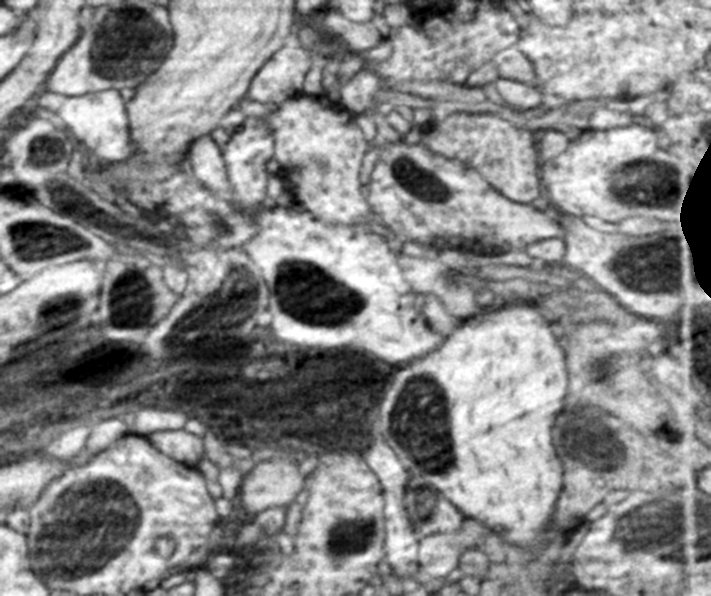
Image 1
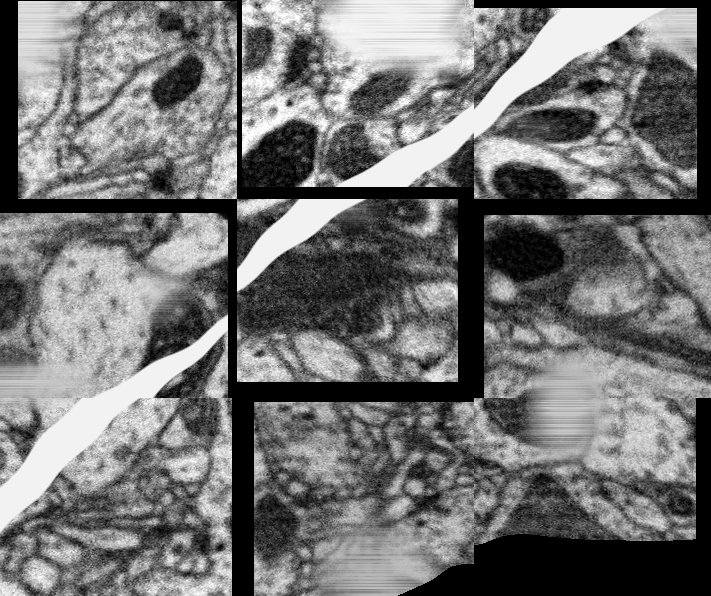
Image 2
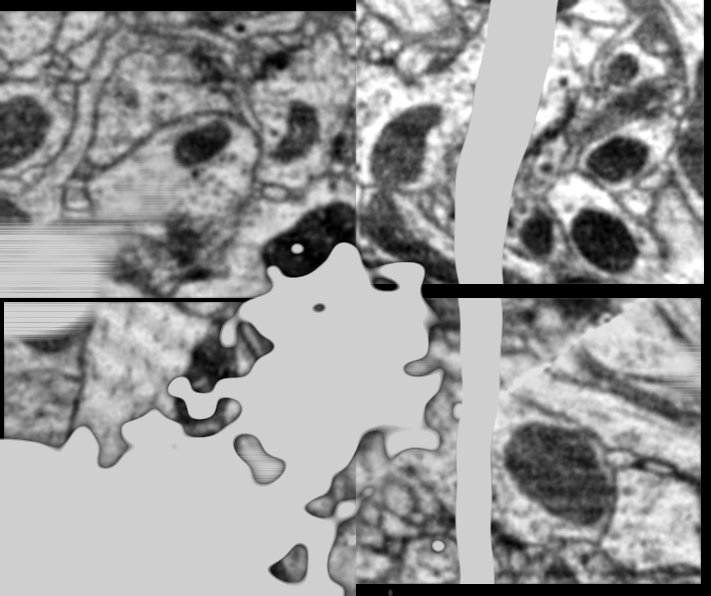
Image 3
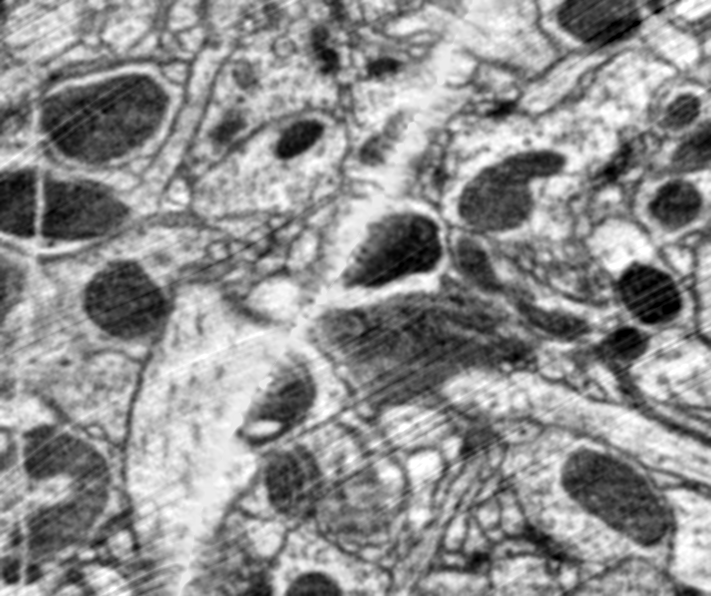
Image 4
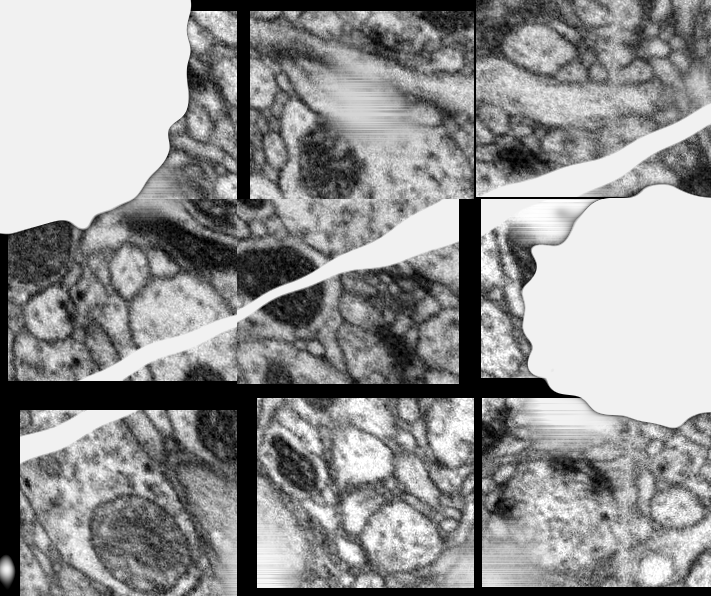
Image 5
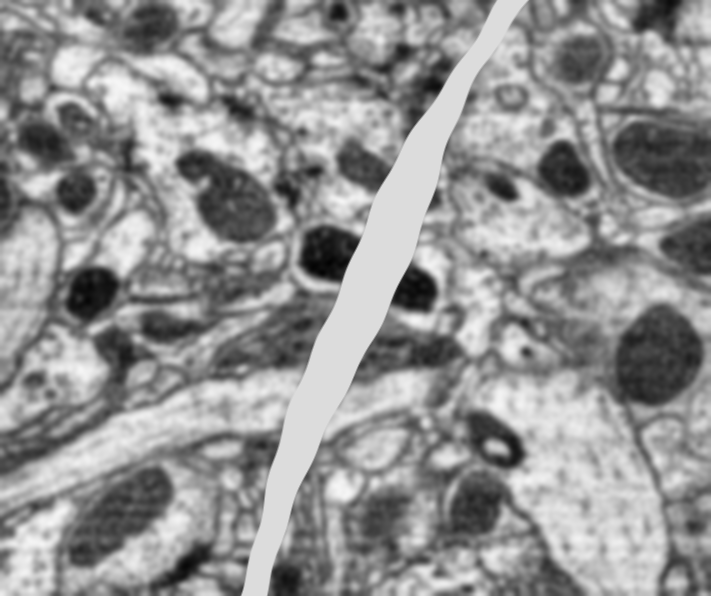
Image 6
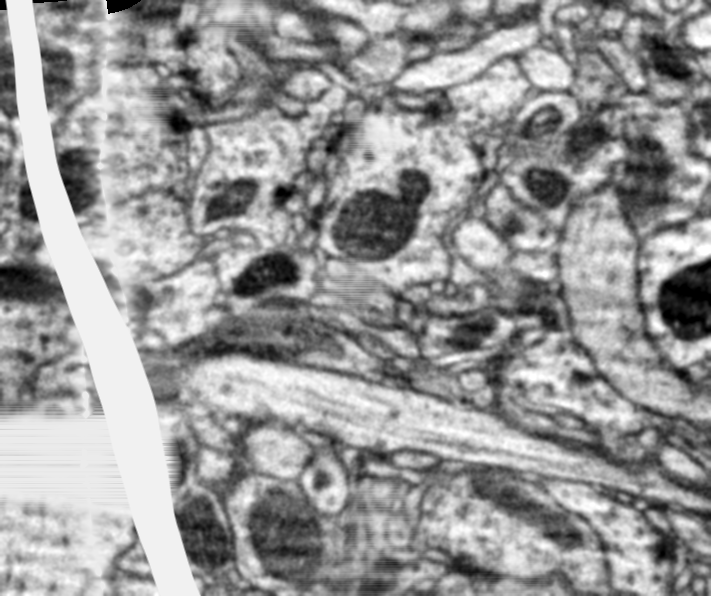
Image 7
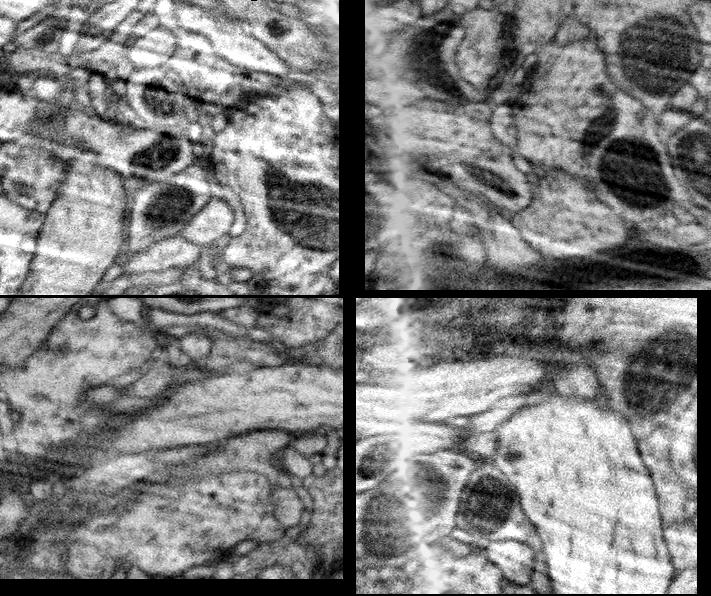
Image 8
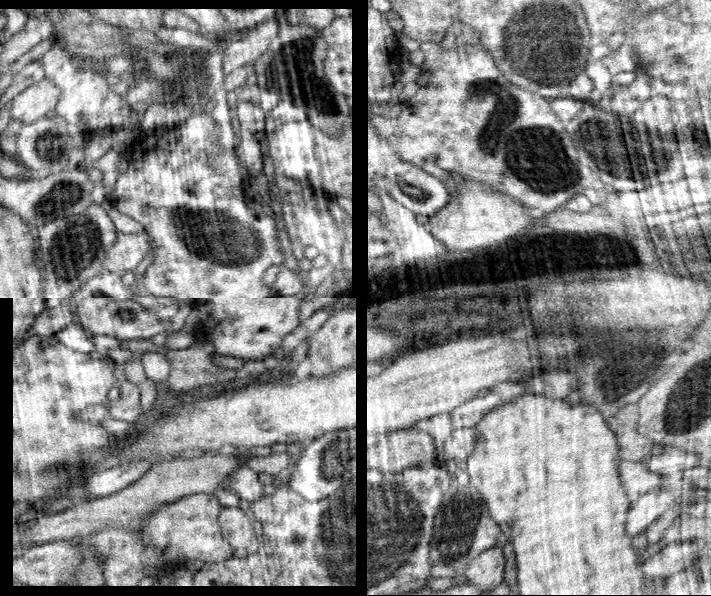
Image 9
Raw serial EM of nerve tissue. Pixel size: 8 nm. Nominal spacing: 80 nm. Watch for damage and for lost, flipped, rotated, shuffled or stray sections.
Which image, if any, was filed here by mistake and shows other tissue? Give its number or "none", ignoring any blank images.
5

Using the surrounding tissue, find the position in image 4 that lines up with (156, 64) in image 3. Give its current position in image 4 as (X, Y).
(277, 48)

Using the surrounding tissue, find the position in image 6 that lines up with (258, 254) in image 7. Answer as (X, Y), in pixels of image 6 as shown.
(353, 234)

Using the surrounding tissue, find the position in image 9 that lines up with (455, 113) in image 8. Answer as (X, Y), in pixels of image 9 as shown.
(335, 127)

